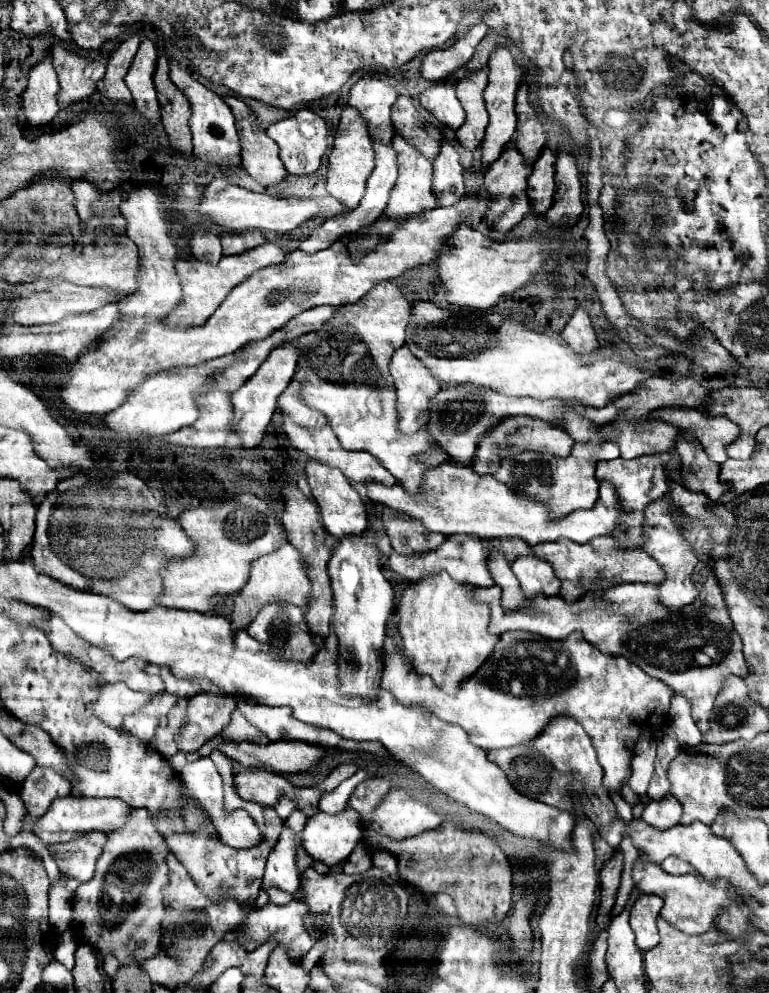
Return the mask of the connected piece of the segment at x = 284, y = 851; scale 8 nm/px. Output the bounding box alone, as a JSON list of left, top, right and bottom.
[262,826,300,892]

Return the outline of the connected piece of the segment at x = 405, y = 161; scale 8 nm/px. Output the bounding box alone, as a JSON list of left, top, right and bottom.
[386,136,438,218]

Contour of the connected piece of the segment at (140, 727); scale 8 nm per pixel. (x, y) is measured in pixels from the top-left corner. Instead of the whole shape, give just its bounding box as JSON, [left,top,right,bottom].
[122,694,178,742]

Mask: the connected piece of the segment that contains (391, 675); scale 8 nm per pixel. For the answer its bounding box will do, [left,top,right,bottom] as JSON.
[382,630,674,792]

